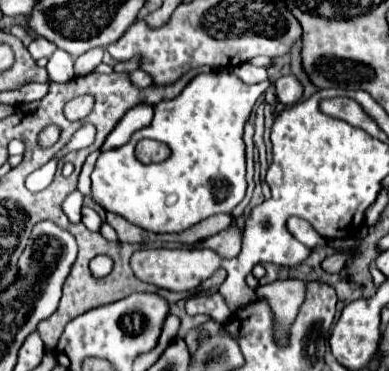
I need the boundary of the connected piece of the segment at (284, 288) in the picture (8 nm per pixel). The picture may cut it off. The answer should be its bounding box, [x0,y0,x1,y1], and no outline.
[257,280,305,344]

